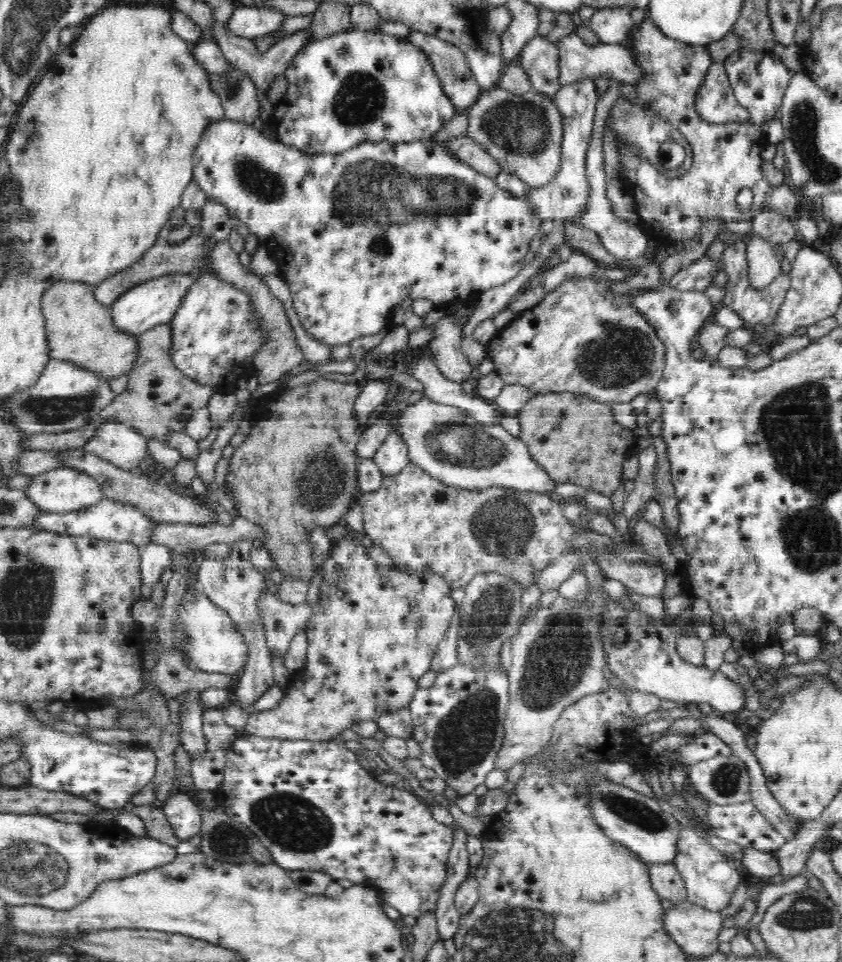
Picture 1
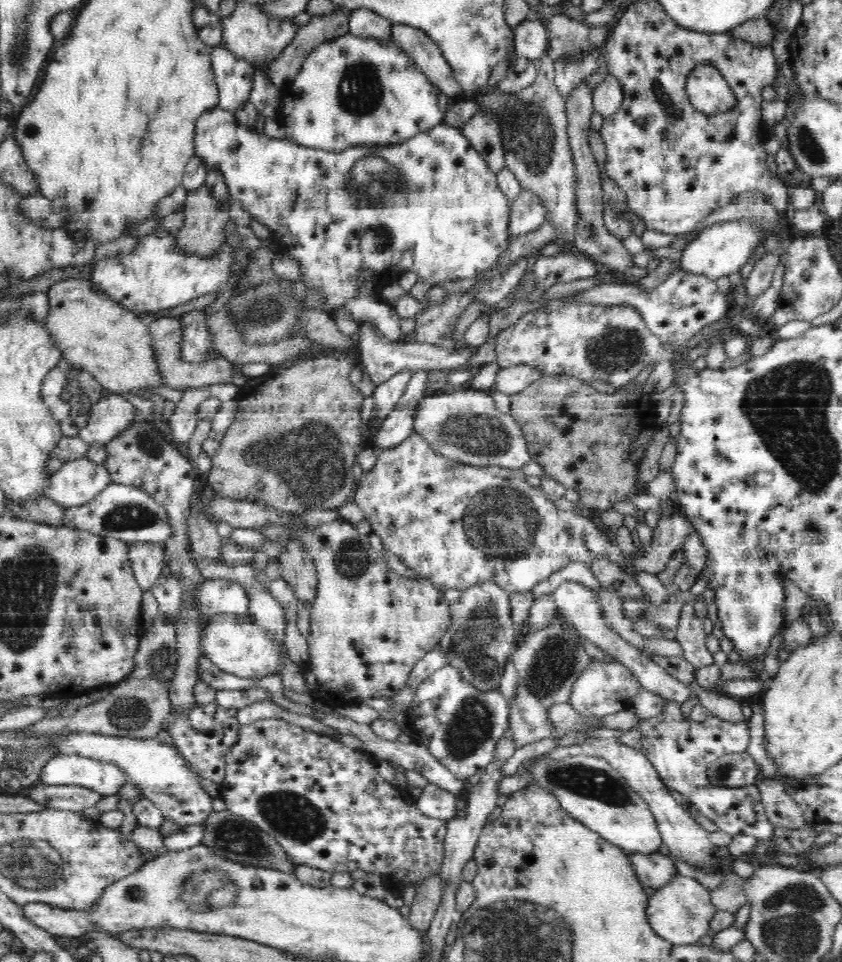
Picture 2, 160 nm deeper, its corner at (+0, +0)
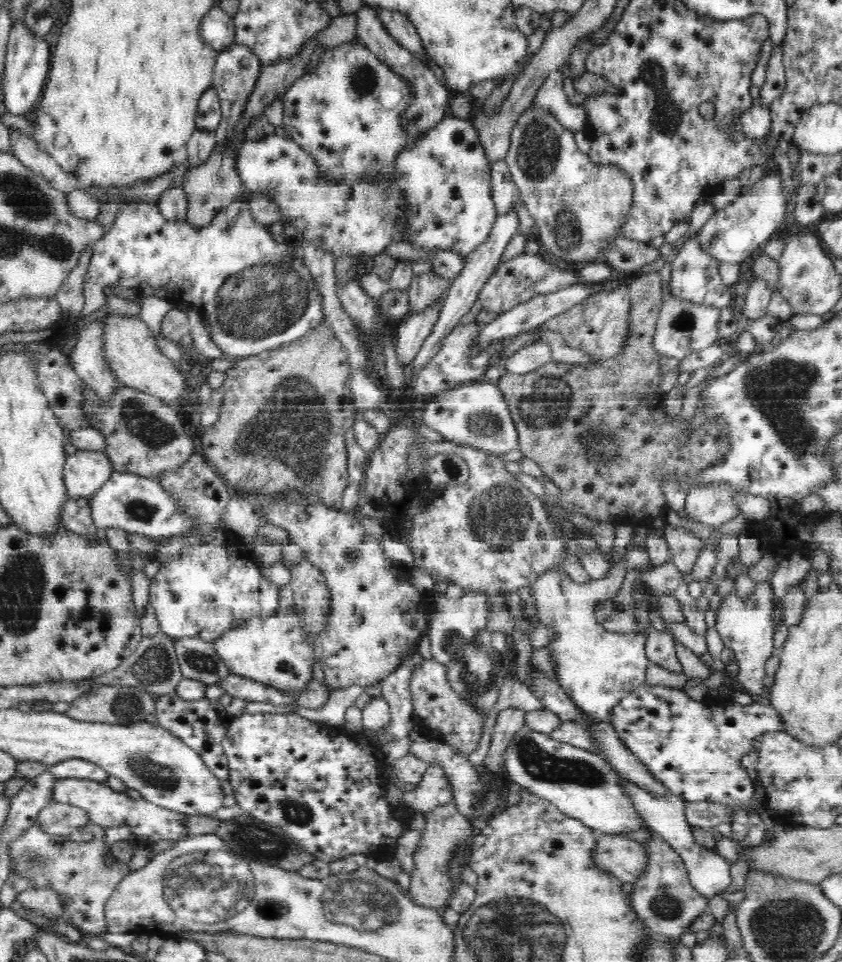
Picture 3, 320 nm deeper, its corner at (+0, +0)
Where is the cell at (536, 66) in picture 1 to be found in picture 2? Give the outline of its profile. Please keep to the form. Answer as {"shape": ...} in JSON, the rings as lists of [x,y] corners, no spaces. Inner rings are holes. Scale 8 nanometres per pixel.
{"shape":[[[526,19],[513,27],[515,56],[539,62],[549,44],[549,32],[542,21]]]}

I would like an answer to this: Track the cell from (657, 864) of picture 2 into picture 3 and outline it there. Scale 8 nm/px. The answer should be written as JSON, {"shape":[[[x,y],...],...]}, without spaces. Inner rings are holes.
{"shape":[[[599,835],[596,861],[597,866],[601,866],[628,886],[636,882],[648,866],[642,844],[623,836]]]}

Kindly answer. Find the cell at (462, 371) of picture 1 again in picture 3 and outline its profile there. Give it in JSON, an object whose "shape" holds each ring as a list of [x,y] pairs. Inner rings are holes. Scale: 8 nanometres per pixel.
{"shape":[[[432,270],[423,274],[412,274],[407,288],[410,313],[425,311],[438,299],[444,300],[450,285],[451,280],[435,275]]]}

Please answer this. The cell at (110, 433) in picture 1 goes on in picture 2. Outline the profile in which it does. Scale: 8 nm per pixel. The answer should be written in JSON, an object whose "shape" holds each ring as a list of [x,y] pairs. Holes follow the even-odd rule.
{"shape":[[[106,392],[108,394],[91,407],[86,426],[78,433],[90,446],[109,443],[135,421],[136,409],[125,394]]]}

